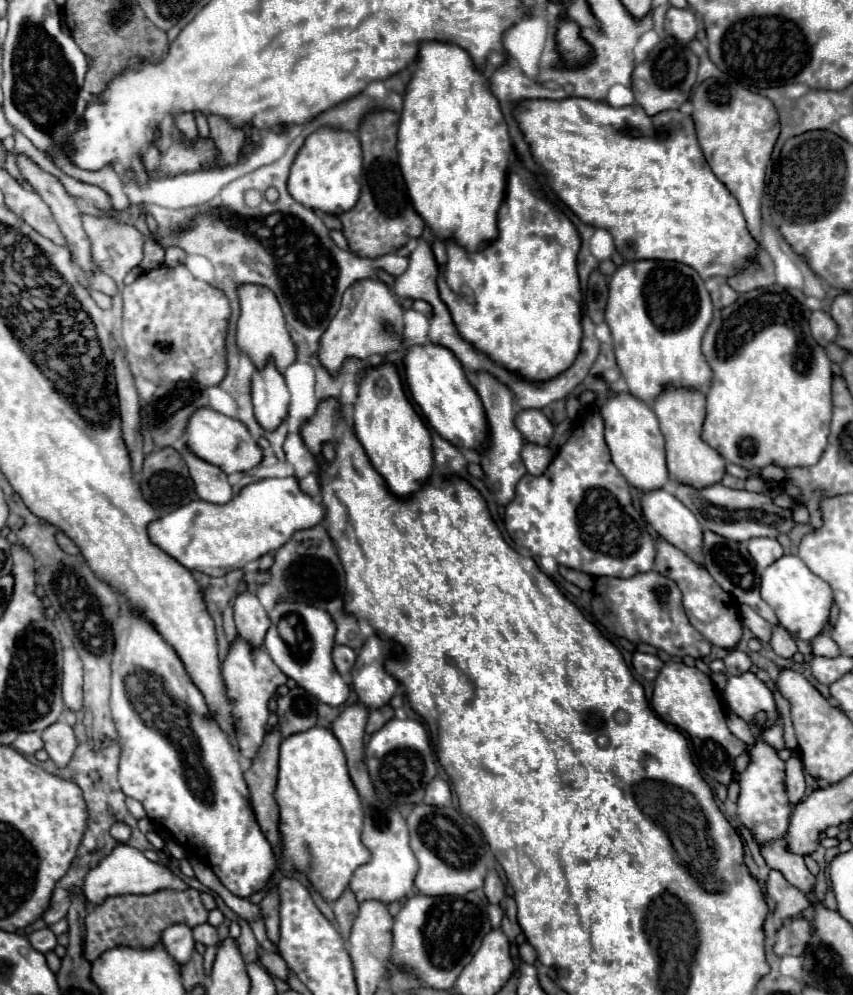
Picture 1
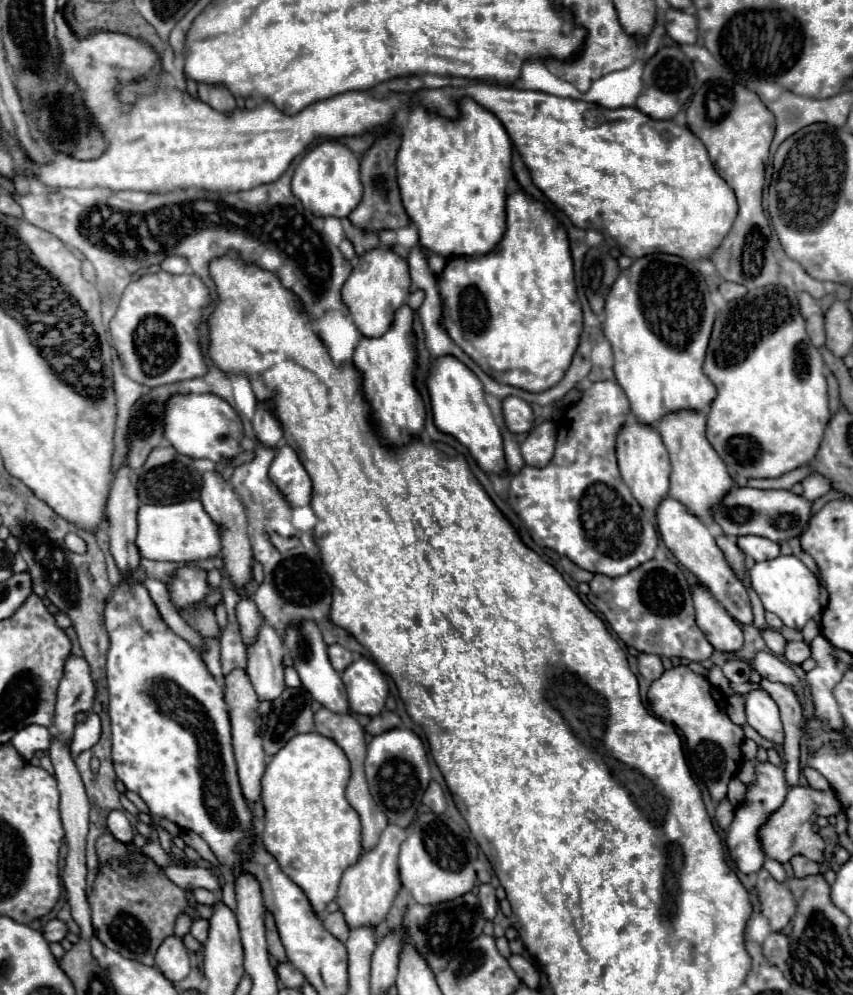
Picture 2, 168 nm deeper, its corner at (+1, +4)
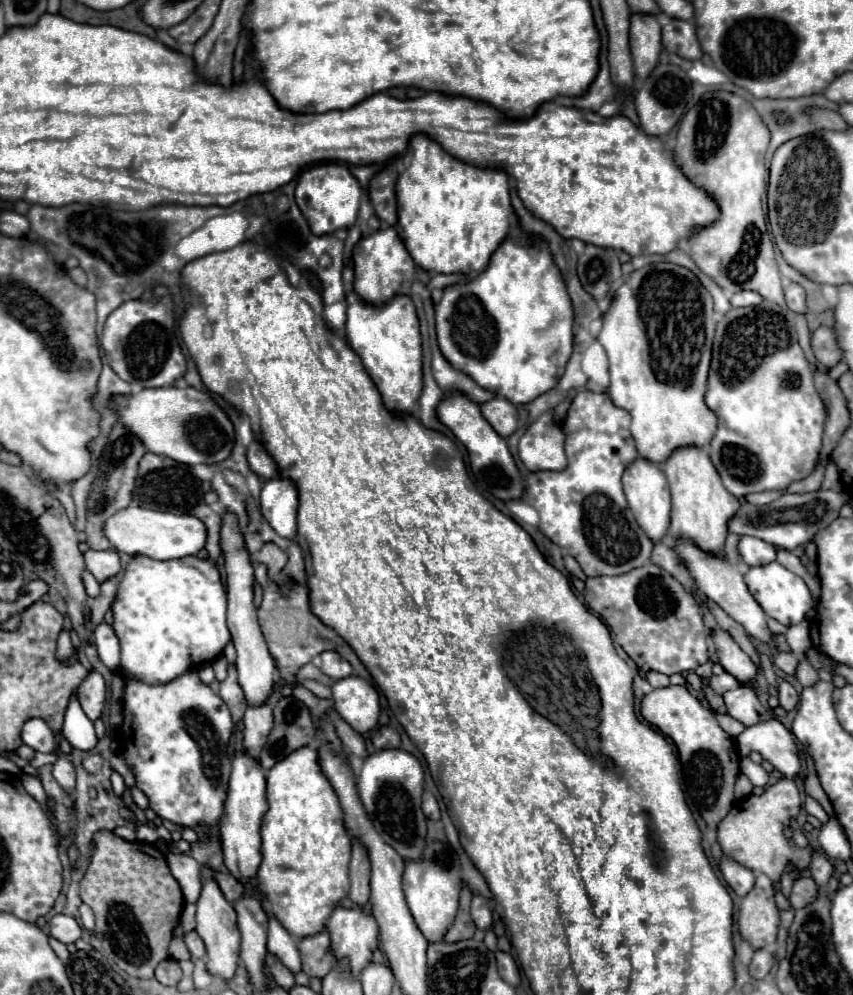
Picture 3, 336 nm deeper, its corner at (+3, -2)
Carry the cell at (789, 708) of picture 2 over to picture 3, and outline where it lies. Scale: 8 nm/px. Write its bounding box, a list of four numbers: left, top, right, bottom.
[779,680,799,710]

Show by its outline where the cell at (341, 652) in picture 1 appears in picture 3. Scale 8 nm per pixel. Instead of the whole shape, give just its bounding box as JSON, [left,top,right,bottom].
[321,652,351,680]

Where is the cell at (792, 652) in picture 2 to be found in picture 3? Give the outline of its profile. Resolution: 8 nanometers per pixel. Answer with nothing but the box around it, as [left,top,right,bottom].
[797,660,819,688]

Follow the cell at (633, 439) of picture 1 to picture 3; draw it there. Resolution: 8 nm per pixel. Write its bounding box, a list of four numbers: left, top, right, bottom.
[623,458,671,542]

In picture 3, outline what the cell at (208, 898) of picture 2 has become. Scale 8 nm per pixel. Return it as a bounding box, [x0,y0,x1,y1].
[167,854,201,902]

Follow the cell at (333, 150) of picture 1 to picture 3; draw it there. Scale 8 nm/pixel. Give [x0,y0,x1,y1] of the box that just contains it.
[295,164,363,234]

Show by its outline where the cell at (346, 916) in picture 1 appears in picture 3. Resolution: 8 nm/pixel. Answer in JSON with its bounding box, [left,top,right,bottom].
[299,930,333,978]

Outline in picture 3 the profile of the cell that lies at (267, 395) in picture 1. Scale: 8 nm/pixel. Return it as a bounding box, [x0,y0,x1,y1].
[247,442,277,480]

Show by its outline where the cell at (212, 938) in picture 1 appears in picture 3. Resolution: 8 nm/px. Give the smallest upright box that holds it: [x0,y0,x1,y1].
[185,932,205,960]

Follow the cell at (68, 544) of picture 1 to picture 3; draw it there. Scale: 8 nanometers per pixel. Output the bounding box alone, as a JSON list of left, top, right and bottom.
[85,550,121,584]

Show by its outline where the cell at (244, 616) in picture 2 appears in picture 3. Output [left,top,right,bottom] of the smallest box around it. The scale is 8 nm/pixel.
[221,514,277,708]

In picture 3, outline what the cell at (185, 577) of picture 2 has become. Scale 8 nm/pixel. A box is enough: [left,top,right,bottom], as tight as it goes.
[111,554,231,684]

